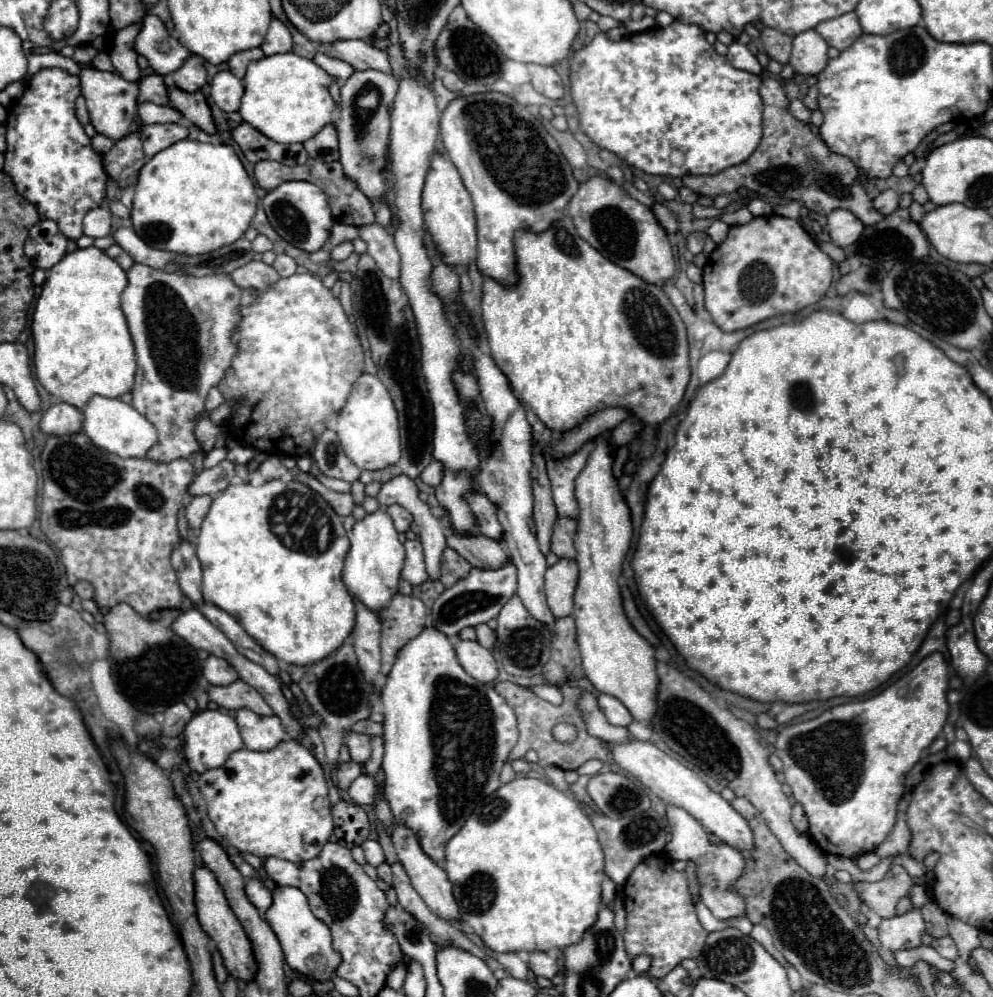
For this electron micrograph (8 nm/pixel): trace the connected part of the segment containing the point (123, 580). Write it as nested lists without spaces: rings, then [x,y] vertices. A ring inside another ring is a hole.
[[[37,426],[33,434],[33,444],[29,444],[25,434],[23,438],[37,474],[37,512],[33,524],[17,532],[29,534],[37,540],[40,540],[40,536],[46,536],[50,544],[61,550],[61,560],[69,584],[75,586],[79,580],[91,582],[95,588],[95,602],[101,608],[111,608],[115,604],[125,602],[143,618],[149,618],[149,614],[155,610],[179,608],[183,592],[171,566],[171,552],[181,542],[177,532],[177,518],[179,510],[183,508],[183,496],[187,494],[187,486],[191,478],[195,478],[193,464],[185,458],[177,458],[165,464],[139,458],[123,460],[107,450],[97,448],[83,432],[67,436],[47,436],[45,442],[46,438]],[[31,527],[33,530],[38,529],[37,535],[35,532],[27,532]]]

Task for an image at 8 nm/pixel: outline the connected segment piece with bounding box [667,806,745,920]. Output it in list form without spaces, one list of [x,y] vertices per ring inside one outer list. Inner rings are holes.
[[[667,806],[667,822],[671,826],[671,842],[667,844],[667,852],[673,860],[691,860],[699,866],[699,880],[701,880],[701,890],[699,896],[705,902],[705,906],[717,916],[719,920],[729,920],[743,914],[743,898],[739,894],[731,892],[729,886],[735,884],[735,880],[743,874],[743,856],[739,850],[723,844],[715,846],[709,842],[705,828],[683,808],[679,806]]]

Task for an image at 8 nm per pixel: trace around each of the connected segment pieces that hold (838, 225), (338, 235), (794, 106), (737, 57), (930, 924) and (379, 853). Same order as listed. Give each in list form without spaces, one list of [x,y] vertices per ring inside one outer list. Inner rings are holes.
[[[839,208],[827,216],[827,232],[833,244],[845,248],[853,244],[855,238],[859,238],[859,234],[863,232],[863,222],[859,222],[859,218],[855,218],[855,214],[851,214],[849,210]]]
[[[335,224],[333,230],[331,230],[331,240],[329,240],[329,244],[331,244],[331,246],[337,246],[337,244],[341,244],[341,242],[353,240],[355,236],[357,236],[357,228],[355,228],[355,226]]]
[[[799,98],[791,100],[791,106],[789,106],[789,110],[791,110],[791,114],[793,114],[797,120],[801,120],[801,122],[809,124],[809,118],[811,118],[811,110],[809,110],[809,108],[803,104],[803,100],[799,100]]]
[[[737,40],[729,46],[727,58],[729,58],[729,62],[731,62],[735,68],[745,70],[745,72],[751,72],[751,74],[761,74],[761,70],[763,70],[763,68],[759,66],[757,58],[753,56],[753,52],[751,52],[745,44],[741,44],[741,42],[737,42]]]
[[[929,902],[927,906],[923,906],[923,918],[927,922],[927,934],[931,938],[943,938],[947,932],[947,912],[943,912],[941,908],[937,908],[935,902]]]
[[[367,840],[367,842],[363,842],[361,848],[363,848],[365,858],[367,858],[367,862],[371,866],[379,866],[385,860],[383,858],[383,848],[381,848],[381,844],[377,840]]]

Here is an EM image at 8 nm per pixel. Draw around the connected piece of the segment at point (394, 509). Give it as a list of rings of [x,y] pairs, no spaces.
[[[393,504],[393,506],[389,506],[387,508],[387,512],[391,514],[391,518],[393,518],[393,522],[395,522],[395,528],[397,528],[397,532],[407,532],[409,530],[409,524],[411,524],[411,514],[403,508],[403,506],[397,506],[397,504]]]

